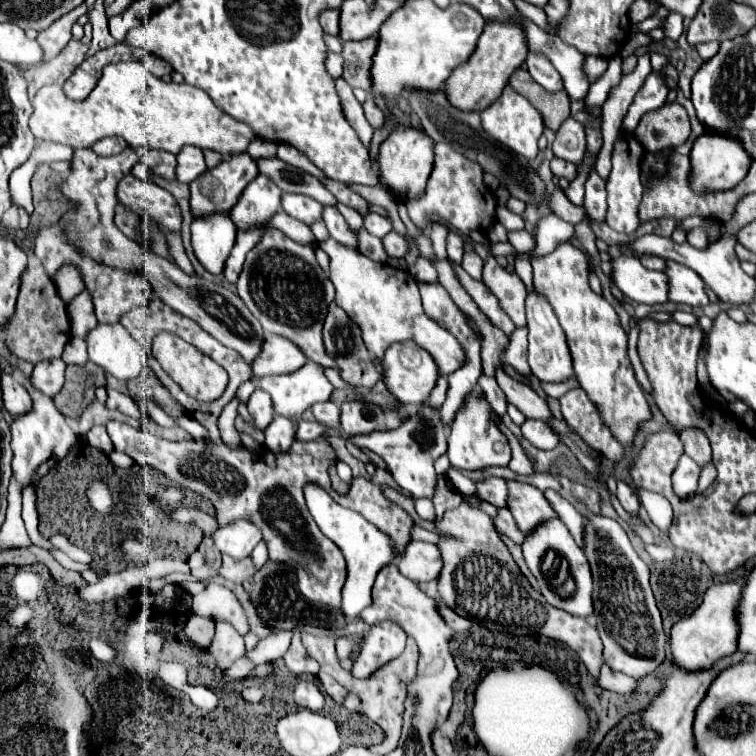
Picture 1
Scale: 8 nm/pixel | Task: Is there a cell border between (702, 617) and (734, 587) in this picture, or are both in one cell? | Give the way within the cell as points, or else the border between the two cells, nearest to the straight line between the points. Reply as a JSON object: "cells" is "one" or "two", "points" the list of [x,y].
{"cells":"one","points":[[717,604]]}

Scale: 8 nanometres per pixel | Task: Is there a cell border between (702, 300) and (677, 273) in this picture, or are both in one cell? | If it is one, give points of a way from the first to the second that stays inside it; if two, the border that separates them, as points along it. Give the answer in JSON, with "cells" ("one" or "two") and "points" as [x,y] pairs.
{"cells":"one","points":[[700,293]]}

